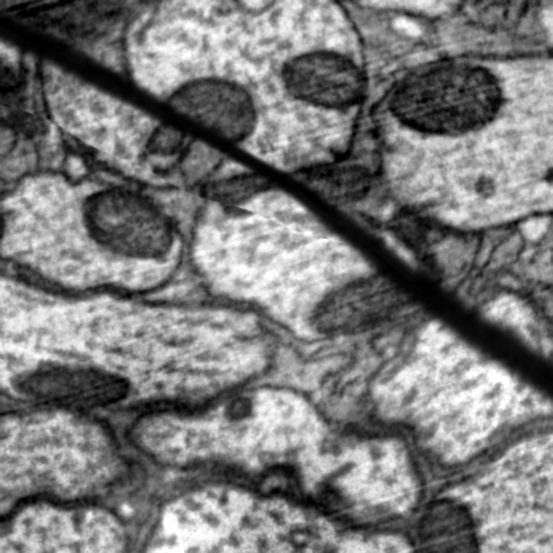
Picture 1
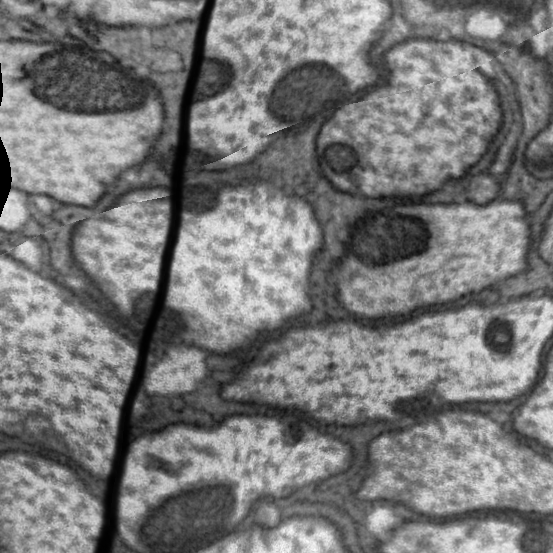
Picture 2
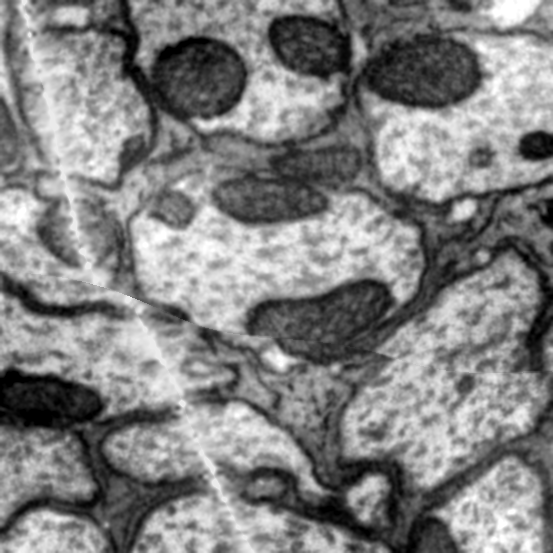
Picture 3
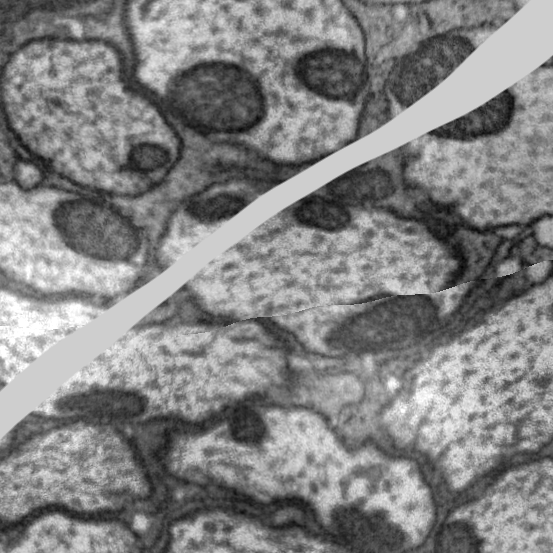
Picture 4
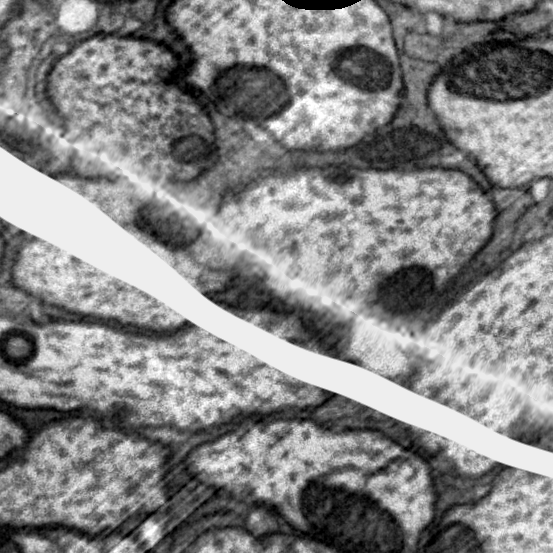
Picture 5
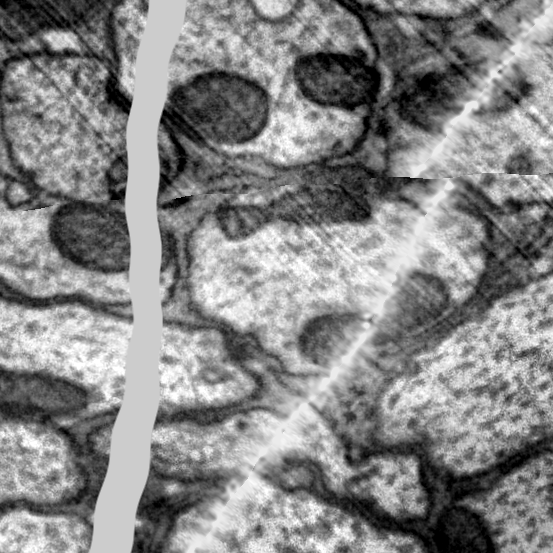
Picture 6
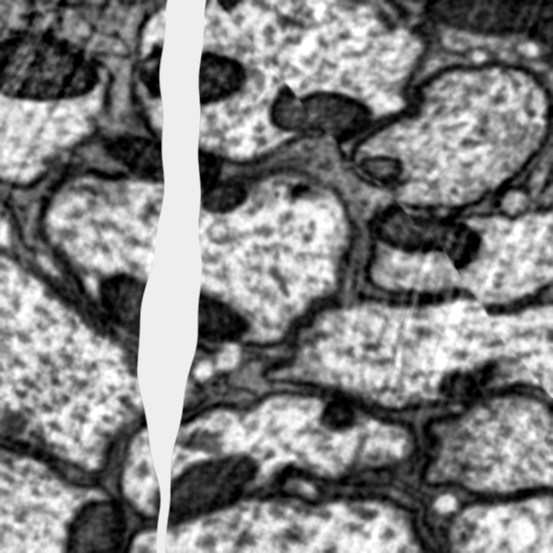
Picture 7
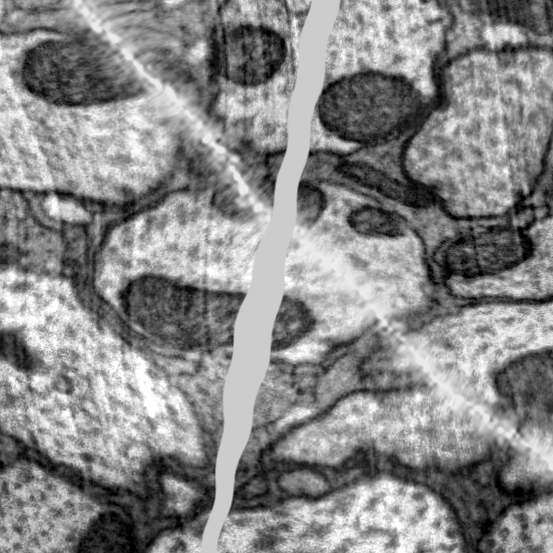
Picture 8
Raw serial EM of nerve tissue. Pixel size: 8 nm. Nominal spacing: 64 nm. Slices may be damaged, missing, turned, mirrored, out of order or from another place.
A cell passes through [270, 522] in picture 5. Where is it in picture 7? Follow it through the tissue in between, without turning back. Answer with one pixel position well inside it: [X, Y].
[299, 485]

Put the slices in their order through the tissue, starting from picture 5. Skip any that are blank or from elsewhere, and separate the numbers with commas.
5, 2, 7, 4, 1, 6, 3, 8

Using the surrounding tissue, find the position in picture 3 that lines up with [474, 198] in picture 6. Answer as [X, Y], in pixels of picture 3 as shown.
[416, 200]

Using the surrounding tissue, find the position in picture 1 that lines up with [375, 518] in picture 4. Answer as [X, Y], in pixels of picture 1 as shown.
[359, 485]

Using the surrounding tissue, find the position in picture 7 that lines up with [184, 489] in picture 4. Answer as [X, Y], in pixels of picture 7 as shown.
[406, 471]

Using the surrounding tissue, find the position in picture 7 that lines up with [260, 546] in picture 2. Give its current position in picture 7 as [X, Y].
[289, 521]

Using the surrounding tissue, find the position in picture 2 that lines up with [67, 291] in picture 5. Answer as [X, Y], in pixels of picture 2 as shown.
[460, 275]

